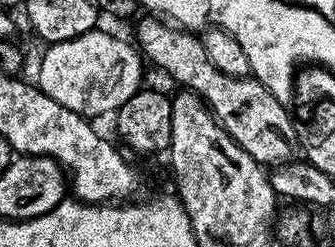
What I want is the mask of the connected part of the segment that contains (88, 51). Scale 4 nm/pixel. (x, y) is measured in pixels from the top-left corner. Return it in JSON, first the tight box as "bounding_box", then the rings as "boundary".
{"bounding_box":[40,29,145,117],"boundary":[[[93,29],[85,35],[51,44],[40,59],[40,90],[58,101],[58,105],[66,105],[66,109],[85,117],[117,112],[142,87],[140,78],[145,64],[141,52],[131,42],[128,44],[100,30]]]}

